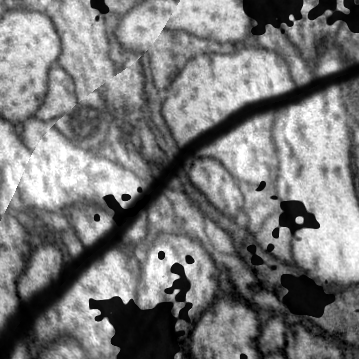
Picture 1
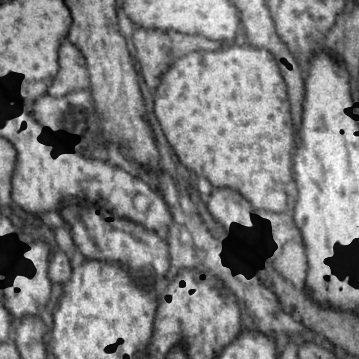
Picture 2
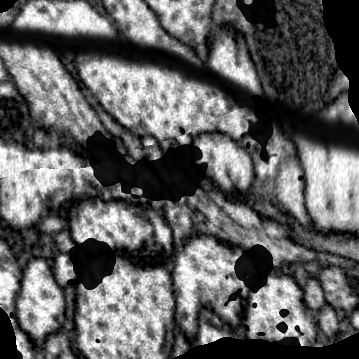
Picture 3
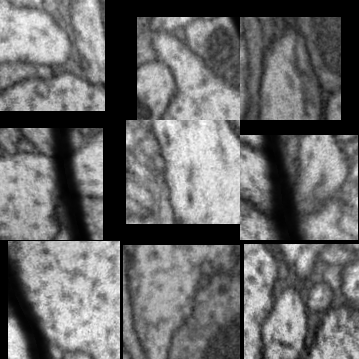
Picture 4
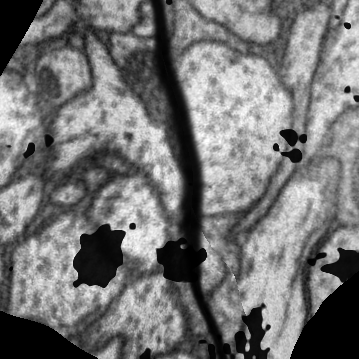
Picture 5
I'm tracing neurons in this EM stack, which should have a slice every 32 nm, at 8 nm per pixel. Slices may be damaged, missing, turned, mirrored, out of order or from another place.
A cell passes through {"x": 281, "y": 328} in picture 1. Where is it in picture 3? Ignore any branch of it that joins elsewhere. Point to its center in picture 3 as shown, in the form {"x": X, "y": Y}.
{"x": 314, "y": 294}

